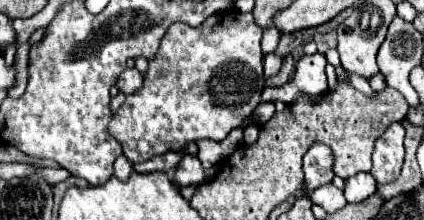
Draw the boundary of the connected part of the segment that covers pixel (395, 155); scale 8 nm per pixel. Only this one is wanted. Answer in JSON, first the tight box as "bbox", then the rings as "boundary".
{"bbox":[373,122,405,184],"boundary":[[[393,122],[381,138],[375,142],[375,152],[373,152],[373,178],[377,184],[389,184],[397,180],[401,166],[403,166],[403,138],[405,138],[405,128],[401,122]]]}

